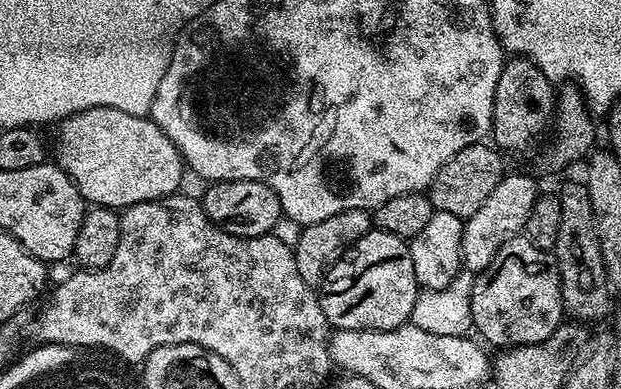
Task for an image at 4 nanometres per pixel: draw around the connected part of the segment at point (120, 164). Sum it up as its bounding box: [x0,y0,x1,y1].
[55,107,187,209]

